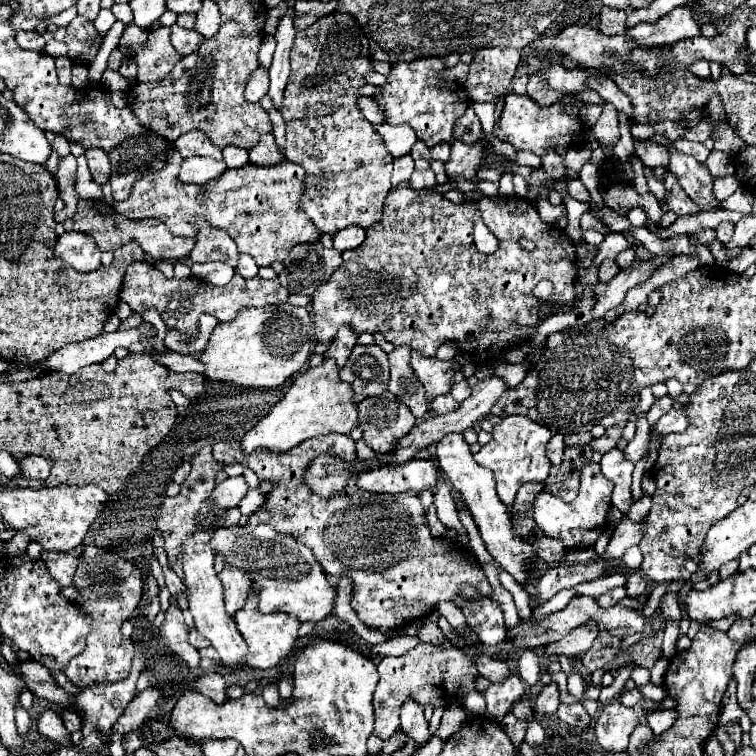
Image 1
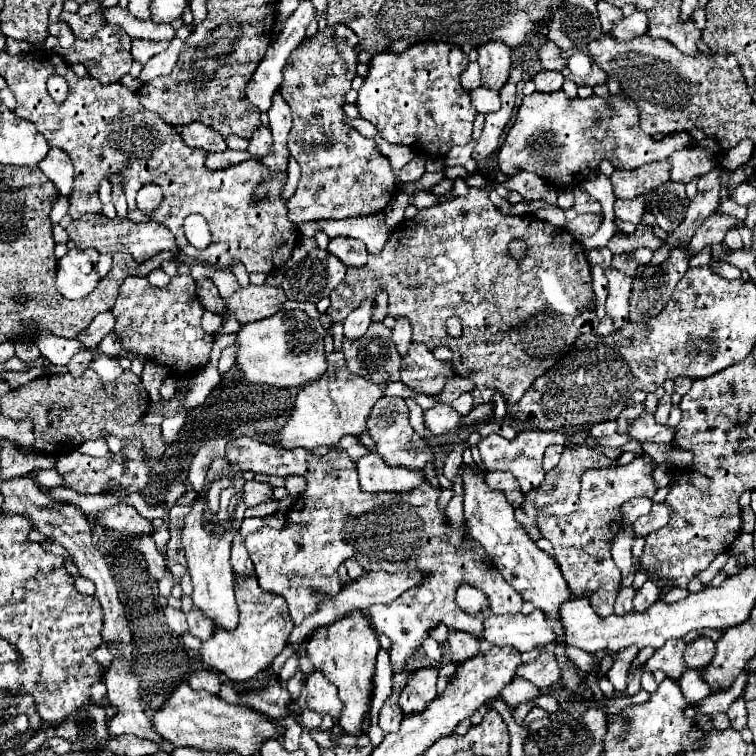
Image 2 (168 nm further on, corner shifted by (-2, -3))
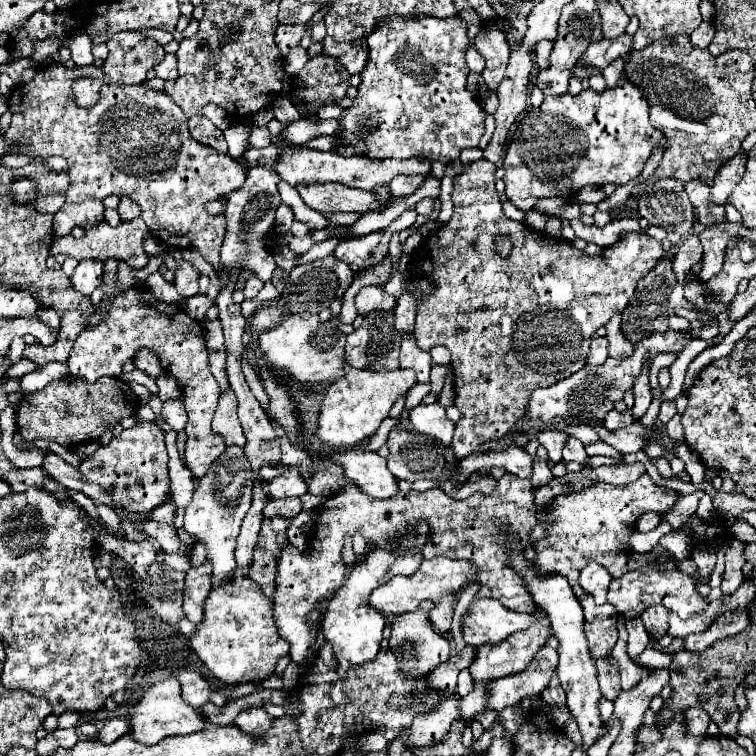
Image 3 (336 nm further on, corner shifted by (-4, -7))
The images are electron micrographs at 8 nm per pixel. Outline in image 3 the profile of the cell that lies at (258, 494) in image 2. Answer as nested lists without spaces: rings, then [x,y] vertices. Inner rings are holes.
[[[288,468],[284,474],[276,476],[274,480],[268,482],[270,488],[270,498],[290,498],[290,496],[302,496],[308,492],[304,474],[296,468]]]

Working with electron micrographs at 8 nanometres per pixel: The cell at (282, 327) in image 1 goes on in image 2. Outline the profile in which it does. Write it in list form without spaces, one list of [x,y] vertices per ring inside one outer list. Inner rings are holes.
[[[302,310],[278,312],[270,318],[244,324],[236,334],[236,360],[234,366],[254,384],[270,384],[278,388],[302,386],[326,372],[324,354],[324,328],[320,320],[308,318]]]

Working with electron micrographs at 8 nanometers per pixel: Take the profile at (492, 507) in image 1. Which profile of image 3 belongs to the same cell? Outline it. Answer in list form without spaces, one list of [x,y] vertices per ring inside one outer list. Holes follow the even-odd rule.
[[[512,538],[506,542],[512,558],[512,568],[516,568],[516,572],[520,572],[524,576],[524,580],[528,582],[528,588],[532,592],[532,598],[536,602],[536,606],[540,610],[544,610],[550,616],[552,628],[556,638],[560,640],[560,664],[558,664],[558,678],[560,684],[566,692],[566,706],[572,714],[572,718],[576,720],[580,732],[582,732],[582,750],[586,752],[602,734],[602,720],[600,720],[600,710],[598,710],[598,702],[602,698],[600,694],[600,686],[598,686],[598,672],[594,666],[594,658],[588,652],[588,642],[586,642],[586,634],[584,634],[584,614],[582,614],[582,606],[578,602],[578,598],[574,596],[570,584],[566,582],[566,578],[560,576],[536,576],[534,574],[534,566],[532,562],[528,562],[518,546],[518,538]]]

